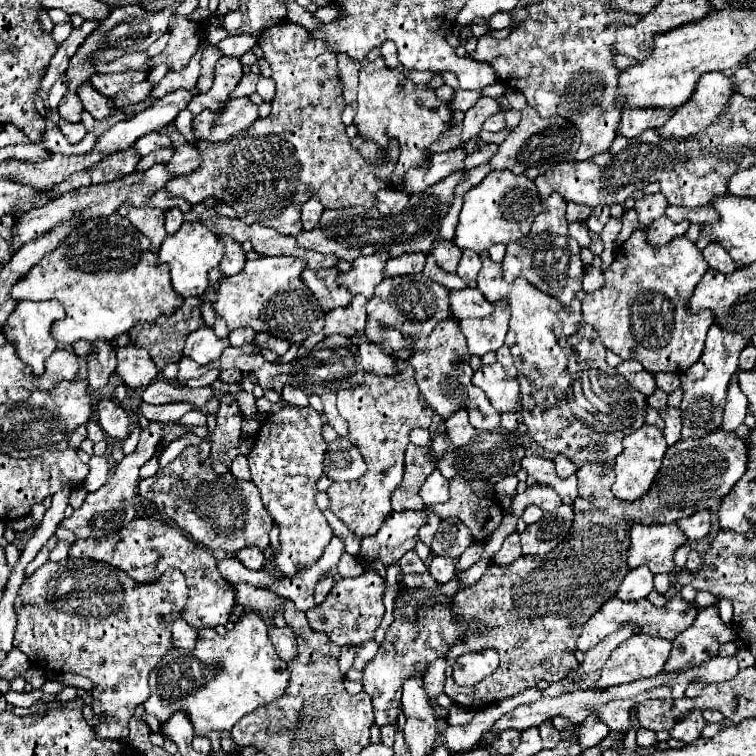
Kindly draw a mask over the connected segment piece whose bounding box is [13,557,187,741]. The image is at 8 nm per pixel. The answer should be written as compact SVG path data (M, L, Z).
M71 559L59 563L43 563L31 577L25 579L17 593L17 629L13 645L21 649L35 667L47 673L77 673L95 683L93 709L97 715L105 713L105 721L95 727L99 737L127 741L129 719L135 707L149 699L149 673L157 663L175 647L171 641L171 625L181 617L187 603L187 583L179 569L167 569L155 583L137 583L127 577L125 571L93 561L93 559Z

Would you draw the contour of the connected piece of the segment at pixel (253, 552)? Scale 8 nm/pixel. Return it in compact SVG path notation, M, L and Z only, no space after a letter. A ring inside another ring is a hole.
M249 545L249 547L245 547L245 549L241 549L241 551L239 551L239 561L241 561L247 569L259 571L259 569L263 569L265 555L261 553L261 549L259 549L259 547Z

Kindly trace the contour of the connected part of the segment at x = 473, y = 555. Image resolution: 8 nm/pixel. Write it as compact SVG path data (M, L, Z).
M474 541L461 555L456 563L456 572L464 572L476 563L483 555L484 543Z

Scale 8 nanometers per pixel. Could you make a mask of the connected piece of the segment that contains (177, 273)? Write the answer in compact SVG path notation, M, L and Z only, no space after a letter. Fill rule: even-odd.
M199 219L197 221L185 221L181 229L175 235L169 235L159 251L159 261L165 261L171 267L171 283L173 289L181 297L201 297L207 289L207 271L217 267L223 259L225 245L221 239L207 229Z

